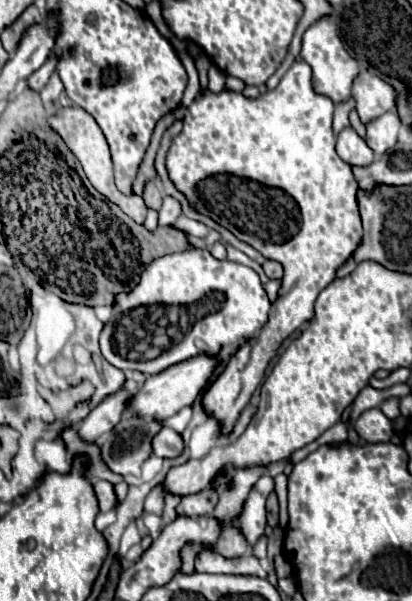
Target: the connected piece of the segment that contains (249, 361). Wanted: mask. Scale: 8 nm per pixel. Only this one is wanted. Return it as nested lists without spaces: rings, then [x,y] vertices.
[[[190,44],[190,54],[196,60],[202,92],[186,108],[182,132],[172,138],[168,148],[168,178],[174,188],[186,196],[192,208],[198,210],[200,200],[200,212],[208,214],[214,222],[230,230],[238,240],[256,248],[264,258],[280,262],[284,268],[278,300],[274,302],[274,314],[268,318],[258,336],[246,340],[246,344],[240,346],[240,350],[226,364],[224,372],[202,396],[202,408],[220,424],[220,436],[230,436],[240,412],[264,380],[264,372],[270,360],[276,356],[280,344],[304,322],[314,318],[316,296],[336,278],[336,270],[354,254],[358,242],[362,242],[362,224],[356,202],[358,182],[350,166],[336,154],[336,136],[332,132],[334,104],[330,98],[314,90],[312,70],[306,62],[296,60],[274,90],[268,90],[258,98],[246,98],[242,92],[232,92],[226,88],[218,94],[206,90],[210,58],[204,56],[194,44]]]

